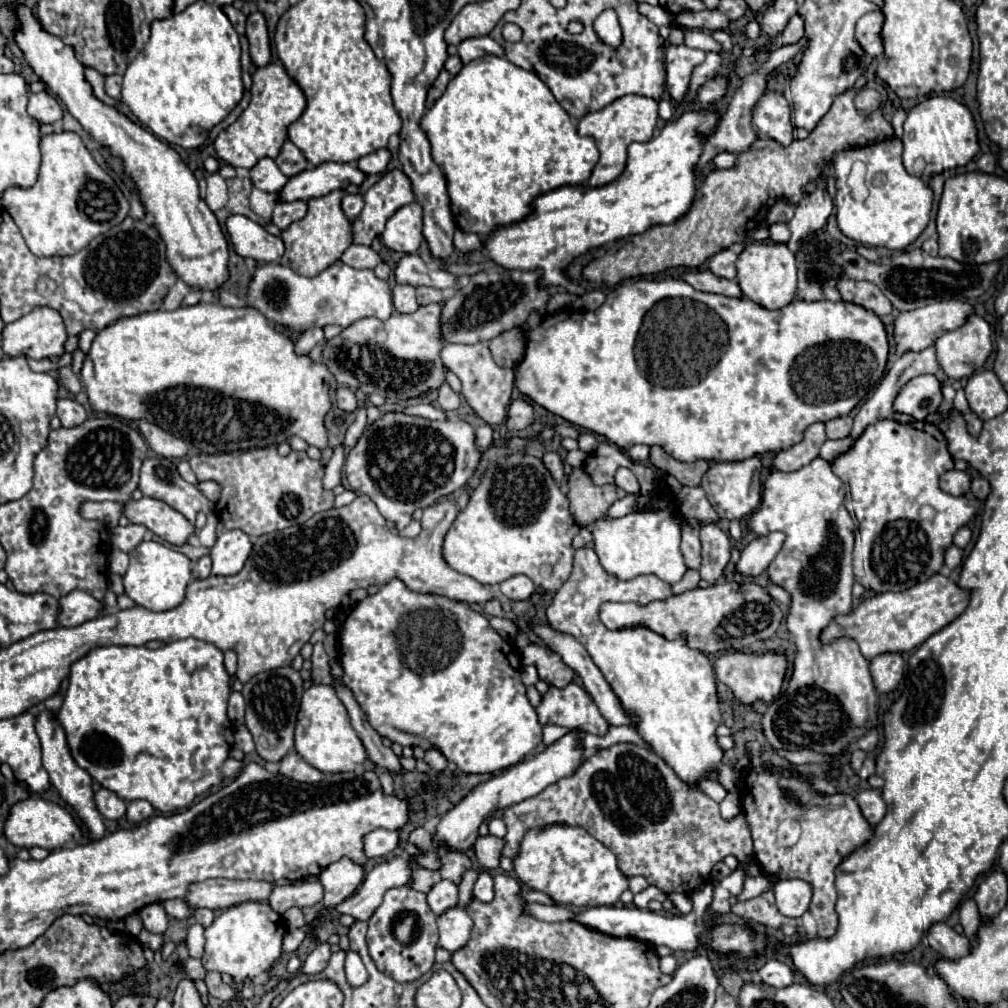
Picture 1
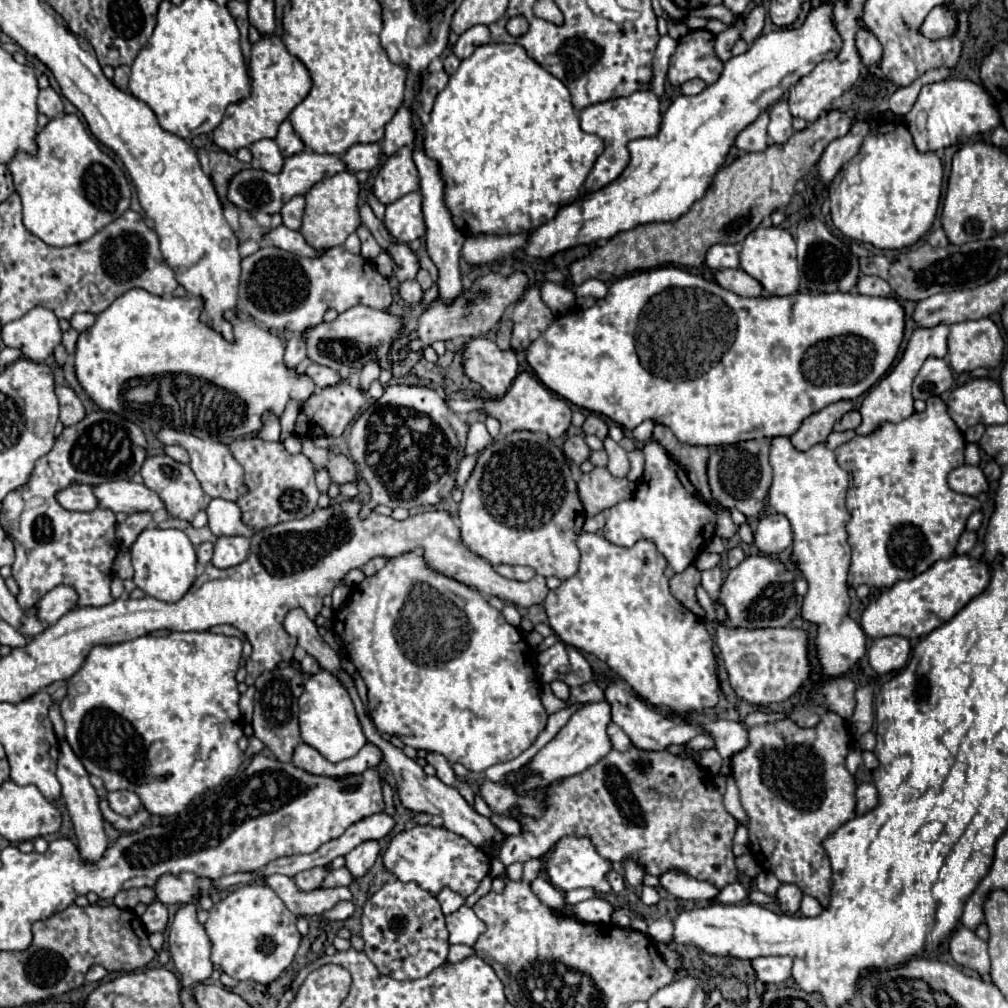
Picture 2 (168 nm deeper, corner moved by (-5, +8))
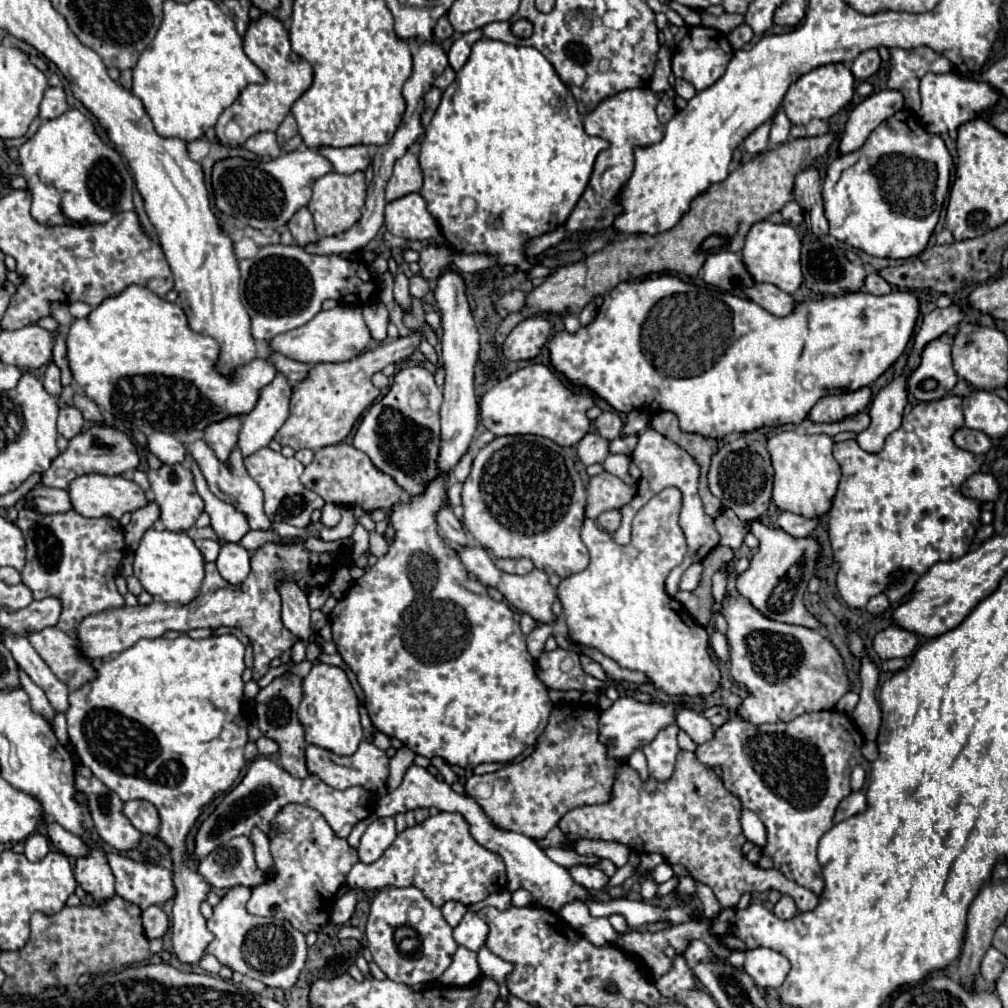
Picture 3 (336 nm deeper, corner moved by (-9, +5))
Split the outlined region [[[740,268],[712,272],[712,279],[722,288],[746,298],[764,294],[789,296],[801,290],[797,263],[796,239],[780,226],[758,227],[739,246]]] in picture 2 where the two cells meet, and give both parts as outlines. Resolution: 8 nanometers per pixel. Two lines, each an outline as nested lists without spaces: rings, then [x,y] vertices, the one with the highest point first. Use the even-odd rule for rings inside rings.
[[[780,226],[758,227],[739,246],[740,267],[760,282],[765,294],[789,296],[801,290],[796,239]]]
[[[741,267],[737,269],[724,269],[712,272],[712,279],[722,288],[746,298],[758,298],[763,296],[765,291],[757,280],[747,274]]]

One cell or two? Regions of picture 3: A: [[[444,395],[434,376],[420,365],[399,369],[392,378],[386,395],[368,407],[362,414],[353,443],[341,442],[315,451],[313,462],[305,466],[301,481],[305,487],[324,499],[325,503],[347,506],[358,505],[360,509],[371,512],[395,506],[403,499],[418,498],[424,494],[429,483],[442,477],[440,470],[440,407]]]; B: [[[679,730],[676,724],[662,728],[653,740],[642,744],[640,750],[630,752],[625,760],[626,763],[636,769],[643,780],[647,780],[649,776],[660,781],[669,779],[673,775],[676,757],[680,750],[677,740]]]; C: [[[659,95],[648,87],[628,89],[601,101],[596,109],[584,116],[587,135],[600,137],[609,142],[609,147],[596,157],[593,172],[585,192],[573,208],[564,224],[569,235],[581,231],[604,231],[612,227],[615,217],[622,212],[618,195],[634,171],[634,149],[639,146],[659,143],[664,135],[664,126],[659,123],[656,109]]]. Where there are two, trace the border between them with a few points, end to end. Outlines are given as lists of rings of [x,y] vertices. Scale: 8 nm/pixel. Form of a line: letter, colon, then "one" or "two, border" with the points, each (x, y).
A: two, border (352, 443), (379, 470), (392, 479), (403, 492), (403, 498)
B: two, border (639, 750), (645, 757), (650, 775)
C: one

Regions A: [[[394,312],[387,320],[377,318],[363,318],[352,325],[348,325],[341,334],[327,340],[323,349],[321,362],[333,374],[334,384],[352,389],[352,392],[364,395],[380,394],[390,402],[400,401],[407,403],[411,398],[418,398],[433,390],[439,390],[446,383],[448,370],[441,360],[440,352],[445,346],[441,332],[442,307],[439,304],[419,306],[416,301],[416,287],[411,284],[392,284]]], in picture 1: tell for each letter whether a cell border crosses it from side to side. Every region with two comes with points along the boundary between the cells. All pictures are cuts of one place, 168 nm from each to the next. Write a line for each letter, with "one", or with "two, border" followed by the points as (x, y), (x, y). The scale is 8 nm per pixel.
A: two, border (419, 307), (410, 312), (394, 312)

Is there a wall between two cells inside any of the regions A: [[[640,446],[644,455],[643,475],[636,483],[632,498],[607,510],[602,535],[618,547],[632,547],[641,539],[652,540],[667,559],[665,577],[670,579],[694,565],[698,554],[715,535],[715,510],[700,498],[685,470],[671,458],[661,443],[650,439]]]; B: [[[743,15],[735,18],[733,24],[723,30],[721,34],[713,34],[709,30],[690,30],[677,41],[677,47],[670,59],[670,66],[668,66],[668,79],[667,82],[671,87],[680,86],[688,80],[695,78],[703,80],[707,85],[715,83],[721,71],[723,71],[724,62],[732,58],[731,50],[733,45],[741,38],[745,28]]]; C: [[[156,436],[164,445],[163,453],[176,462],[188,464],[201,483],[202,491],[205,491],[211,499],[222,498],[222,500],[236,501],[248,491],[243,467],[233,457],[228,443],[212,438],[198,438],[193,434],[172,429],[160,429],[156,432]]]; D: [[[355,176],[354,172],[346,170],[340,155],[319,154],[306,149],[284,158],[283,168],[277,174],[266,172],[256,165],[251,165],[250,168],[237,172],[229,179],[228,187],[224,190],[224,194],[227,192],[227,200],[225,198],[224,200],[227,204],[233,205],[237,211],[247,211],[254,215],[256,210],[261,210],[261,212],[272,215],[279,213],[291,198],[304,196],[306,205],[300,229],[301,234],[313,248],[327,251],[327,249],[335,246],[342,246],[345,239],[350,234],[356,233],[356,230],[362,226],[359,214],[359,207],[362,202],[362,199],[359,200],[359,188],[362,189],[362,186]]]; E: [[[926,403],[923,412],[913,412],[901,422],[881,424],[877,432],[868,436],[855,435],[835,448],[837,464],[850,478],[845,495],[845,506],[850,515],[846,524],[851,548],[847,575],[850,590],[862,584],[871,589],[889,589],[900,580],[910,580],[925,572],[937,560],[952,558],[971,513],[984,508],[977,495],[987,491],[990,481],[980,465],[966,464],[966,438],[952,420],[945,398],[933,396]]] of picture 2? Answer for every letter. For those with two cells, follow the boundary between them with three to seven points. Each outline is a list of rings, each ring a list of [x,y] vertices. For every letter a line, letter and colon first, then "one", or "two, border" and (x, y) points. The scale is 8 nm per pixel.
A: one
B: two, border (716, 35), (713, 46), (714, 52), (723, 63)
C: two, border (164, 445), (180, 445), (188, 456), (188, 463)
D: two, border (345, 170), (327, 175), (317, 181), (304, 195)
E: two, border (965, 463), (955, 467), (948, 474), (947, 484), (959, 493), (976, 497)

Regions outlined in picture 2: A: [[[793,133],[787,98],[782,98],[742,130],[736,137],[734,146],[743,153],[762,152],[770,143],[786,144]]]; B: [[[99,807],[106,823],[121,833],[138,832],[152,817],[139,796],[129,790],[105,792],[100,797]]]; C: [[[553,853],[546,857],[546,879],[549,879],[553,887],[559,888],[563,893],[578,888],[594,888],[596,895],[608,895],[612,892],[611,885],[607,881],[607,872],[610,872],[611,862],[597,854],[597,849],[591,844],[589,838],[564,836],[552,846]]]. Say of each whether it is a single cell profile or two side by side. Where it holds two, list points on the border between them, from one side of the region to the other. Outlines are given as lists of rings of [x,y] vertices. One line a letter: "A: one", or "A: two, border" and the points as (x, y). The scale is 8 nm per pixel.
A: two, border (768, 111), (769, 120), (766, 134), (770, 142)
B: two, border (104, 794), (108, 805), (121, 815), (131, 816), (141, 808), (143, 809)
C: one

